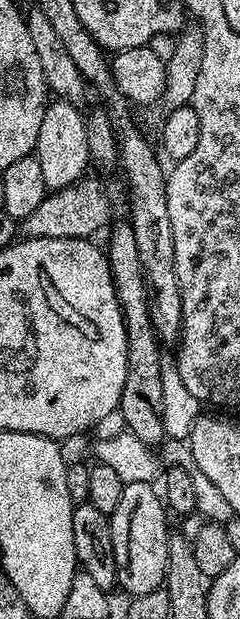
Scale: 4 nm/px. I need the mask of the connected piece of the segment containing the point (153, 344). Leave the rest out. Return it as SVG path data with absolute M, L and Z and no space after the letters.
M115 221L110 224L110 231L111 240L105 243L105 254L108 261L111 262L111 275L115 279L115 292L119 297L119 308L123 313L127 330L127 376L125 385L121 389L117 411L120 416L123 414L128 432L137 436L143 443L156 445L161 441L163 443L165 439L163 434L163 374L160 363L161 343L153 329L153 321L149 313L147 282L141 269L141 257L137 257L137 237L133 237L133 225L130 221L123 221L123 223Z

